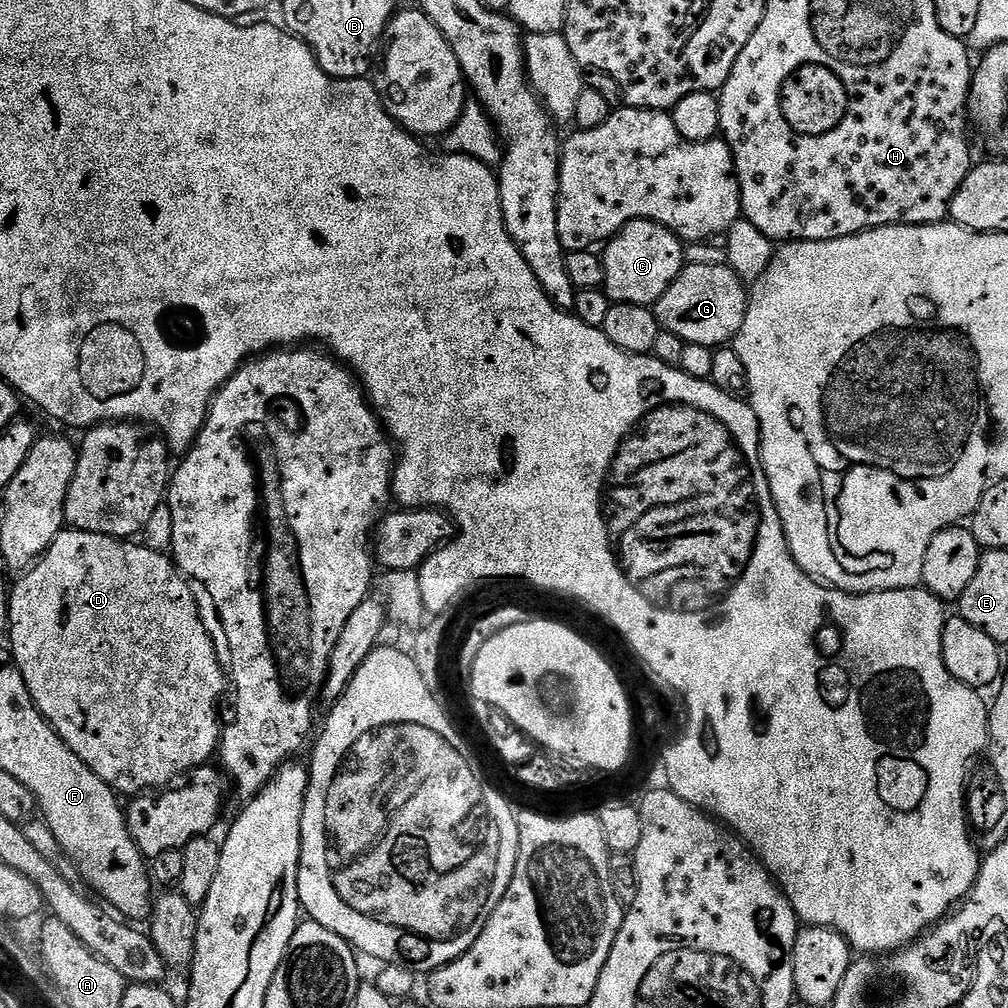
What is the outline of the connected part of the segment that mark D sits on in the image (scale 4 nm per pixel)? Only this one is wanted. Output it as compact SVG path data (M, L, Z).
M60 532L44 555L17 579L20 581L11 585L8 598L7 635L12 636L10 651L36 709L48 719L52 729L64 739L70 751L78 754L78 758L82 758L82 762L86 762L86 766L90 766L90 770L94 770L94 774L98 774L98 778L102 778L102 782L109 784L117 794L144 794L149 790L160 790L179 781L192 769L207 765L211 761L208 759L211 756L213 759L218 752L222 719L220 720L219 714L216 713L216 703L220 700L220 691L223 690L224 684L226 688L226 672L225 669L224 672L220 669L220 660L216 657L212 636L208 633L207 626L200 621L196 596L192 593L193 585L176 567L171 555L164 553L163 556L152 548L143 548L140 544L132 543L136 542L128 538L103 536L93 532Z

